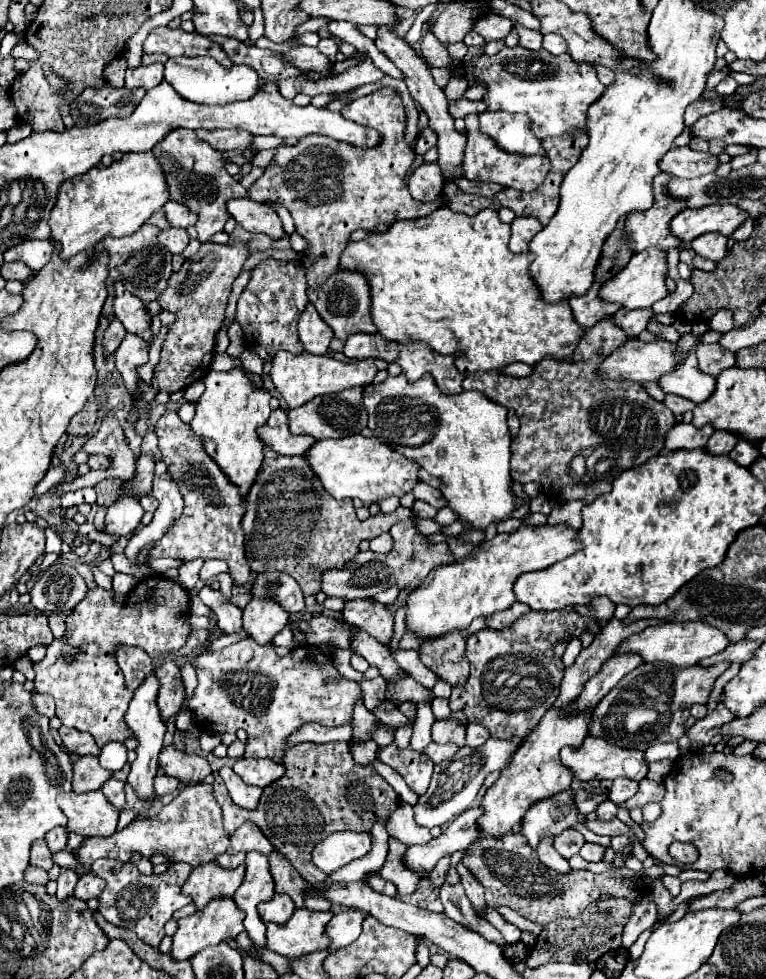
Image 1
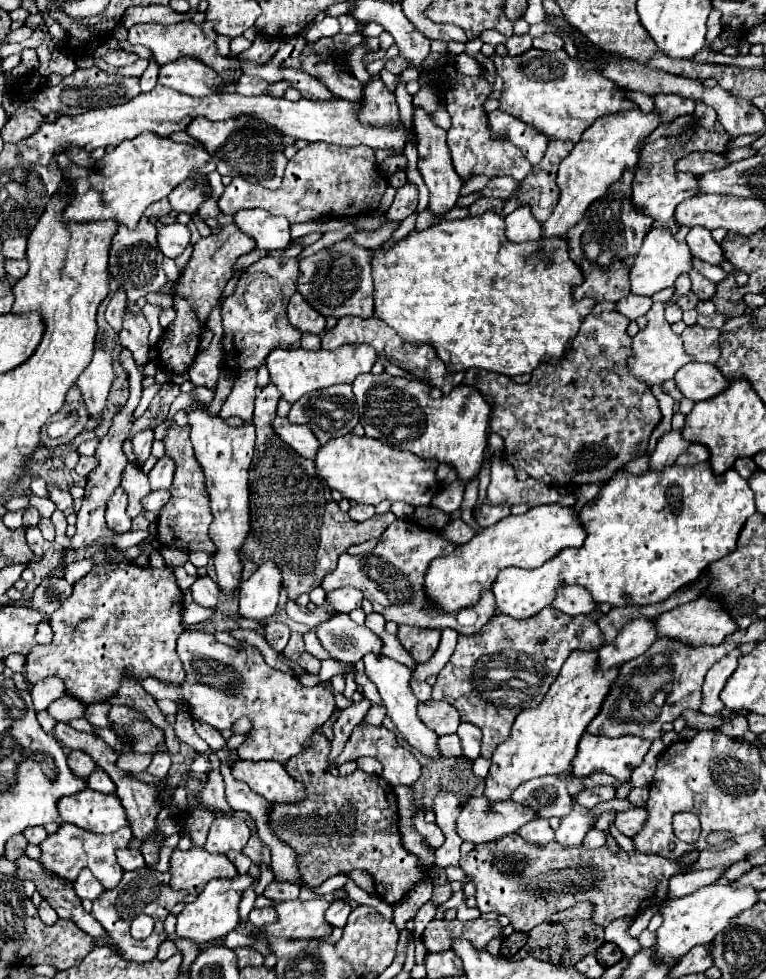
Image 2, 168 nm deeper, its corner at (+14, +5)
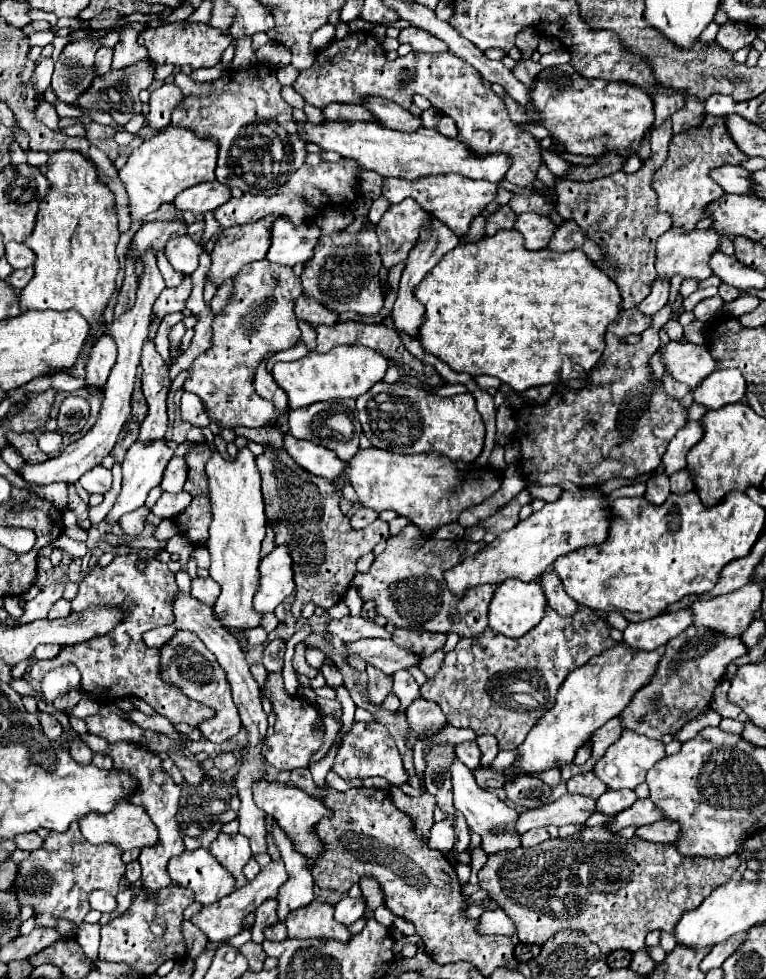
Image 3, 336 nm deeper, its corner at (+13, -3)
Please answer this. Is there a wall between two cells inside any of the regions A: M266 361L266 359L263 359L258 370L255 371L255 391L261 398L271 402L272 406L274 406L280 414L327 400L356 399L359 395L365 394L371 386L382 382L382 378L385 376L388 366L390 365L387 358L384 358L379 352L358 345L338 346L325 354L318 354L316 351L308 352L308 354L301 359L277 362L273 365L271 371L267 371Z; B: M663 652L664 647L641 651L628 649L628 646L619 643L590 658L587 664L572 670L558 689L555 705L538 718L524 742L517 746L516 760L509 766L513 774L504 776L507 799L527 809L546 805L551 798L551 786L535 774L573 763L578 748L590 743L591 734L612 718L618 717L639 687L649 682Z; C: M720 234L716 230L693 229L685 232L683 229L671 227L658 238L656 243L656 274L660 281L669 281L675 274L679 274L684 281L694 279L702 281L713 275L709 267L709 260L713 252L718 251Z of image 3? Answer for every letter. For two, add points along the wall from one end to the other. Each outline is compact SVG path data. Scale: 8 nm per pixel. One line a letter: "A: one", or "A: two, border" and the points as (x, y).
A: two, border (270, 371), (269, 373), (276, 384), (286, 394), (287, 407), (289, 409)
B: two, border (534, 776), (519, 775), (513, 780), (506, 781)
C: one

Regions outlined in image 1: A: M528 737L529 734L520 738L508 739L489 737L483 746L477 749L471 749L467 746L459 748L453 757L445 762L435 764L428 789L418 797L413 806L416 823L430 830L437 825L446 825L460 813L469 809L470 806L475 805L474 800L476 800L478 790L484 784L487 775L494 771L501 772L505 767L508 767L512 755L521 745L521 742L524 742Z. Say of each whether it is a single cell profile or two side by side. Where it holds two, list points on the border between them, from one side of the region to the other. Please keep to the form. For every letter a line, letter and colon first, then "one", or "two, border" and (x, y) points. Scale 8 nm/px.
A: one

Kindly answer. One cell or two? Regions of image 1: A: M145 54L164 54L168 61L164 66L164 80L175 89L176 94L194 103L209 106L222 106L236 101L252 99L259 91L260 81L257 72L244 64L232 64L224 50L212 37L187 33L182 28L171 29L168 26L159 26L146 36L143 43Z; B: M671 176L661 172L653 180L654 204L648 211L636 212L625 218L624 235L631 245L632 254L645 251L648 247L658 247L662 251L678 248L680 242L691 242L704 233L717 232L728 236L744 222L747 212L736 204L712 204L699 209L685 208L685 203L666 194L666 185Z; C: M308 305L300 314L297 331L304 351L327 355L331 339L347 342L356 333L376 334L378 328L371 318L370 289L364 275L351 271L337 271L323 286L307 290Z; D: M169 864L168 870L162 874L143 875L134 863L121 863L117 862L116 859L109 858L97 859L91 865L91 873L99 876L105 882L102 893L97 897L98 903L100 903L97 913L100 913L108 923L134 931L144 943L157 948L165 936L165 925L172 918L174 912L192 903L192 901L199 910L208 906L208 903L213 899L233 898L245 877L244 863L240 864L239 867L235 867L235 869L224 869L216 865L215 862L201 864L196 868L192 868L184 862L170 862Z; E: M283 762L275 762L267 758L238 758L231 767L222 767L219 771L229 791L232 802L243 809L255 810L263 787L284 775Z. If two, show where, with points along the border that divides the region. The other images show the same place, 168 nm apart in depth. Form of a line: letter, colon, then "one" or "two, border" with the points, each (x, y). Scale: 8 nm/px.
A: two, border (169, 58), (181, 55), (207, 55), (212, 56), (225, 67), (232, 66)
B: two, border (684, 209), (680, 210), (668, 223), (669, 230), (681, 241)
C: two, border (309, 301), (333, 333), (333, 337)
D: two, border (193, 868), (180, 889), (193, 900)
E: two, border (230, 768), (247, 784), (262, 788)

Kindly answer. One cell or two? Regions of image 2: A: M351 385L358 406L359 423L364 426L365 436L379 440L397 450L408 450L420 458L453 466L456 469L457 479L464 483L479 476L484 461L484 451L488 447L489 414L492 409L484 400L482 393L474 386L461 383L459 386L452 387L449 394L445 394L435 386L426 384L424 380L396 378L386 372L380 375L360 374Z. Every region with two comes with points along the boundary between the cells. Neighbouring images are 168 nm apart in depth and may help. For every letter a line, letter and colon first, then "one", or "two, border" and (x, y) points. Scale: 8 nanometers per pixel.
A: one

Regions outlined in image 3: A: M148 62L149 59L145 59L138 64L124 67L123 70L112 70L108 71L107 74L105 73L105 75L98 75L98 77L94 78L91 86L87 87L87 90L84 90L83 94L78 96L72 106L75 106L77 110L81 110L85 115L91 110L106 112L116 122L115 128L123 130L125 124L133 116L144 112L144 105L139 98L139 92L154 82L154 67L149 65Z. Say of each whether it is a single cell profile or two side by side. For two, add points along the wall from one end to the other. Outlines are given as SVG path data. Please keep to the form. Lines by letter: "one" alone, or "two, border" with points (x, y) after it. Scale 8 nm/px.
A: one

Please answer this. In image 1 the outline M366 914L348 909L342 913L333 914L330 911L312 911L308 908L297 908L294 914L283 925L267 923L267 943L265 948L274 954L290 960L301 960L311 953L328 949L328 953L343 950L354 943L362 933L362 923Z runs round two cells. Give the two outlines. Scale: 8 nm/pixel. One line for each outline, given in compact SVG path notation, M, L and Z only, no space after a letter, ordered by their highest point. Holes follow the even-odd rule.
M297 908L283 925L267 923L265 948L290 960L327 949L330 940L324 935L324 927L332 916L330 911Z
M348 909L342 913L333 914L326 927L324 935L330 940L328 953L343 950L344 947L354 943L362 933L362 923L366 914L363 912Z

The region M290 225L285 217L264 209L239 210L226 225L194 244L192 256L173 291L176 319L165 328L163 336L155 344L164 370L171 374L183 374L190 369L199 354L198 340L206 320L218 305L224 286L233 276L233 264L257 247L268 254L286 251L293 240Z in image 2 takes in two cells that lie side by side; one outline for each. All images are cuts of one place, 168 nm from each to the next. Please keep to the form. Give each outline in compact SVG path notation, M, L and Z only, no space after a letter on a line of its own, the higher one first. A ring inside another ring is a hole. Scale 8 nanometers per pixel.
M253 208L239 210L232 217L239 230L254 239L260 250L268 254L286 251L292 244L290 222L285 217L276 216L267 210Z
M230 220L207 238L199 240L193 248L192 256L173 291L173 310L176 312L176 319L165 328L163 336L155 344L160 365L171 374L183 374L193 365L199 354L200 334L210 312L218 305L224 286L233 276L233 264L242 255L249 254L257 248L257 244Z

